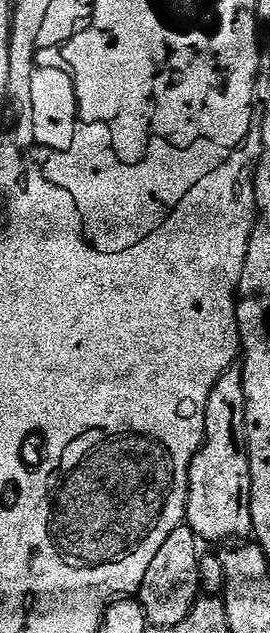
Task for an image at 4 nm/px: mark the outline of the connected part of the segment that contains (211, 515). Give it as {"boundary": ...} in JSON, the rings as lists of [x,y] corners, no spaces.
{"boundary":[[[232,366],[227,368],[221,374],[221,378],[217,378],[217,382],[213,386],[213,390],[209,394],[209,402],[205,406],[205,432],[203,434],[203,444],[195,453],[194,458],[191,460],[189,472],[187,474],[187,518],[185,524],[195,532],[196,537],[200,541],[212,540],[213,543],[222,545],[224,542],[239,542],[244,538],[252,535],[251,531],[251,471],[249,470],[249,462],[247,461],[247,454],[244,445],[235,437],[235,428],[240,427],[243,419],[243,374],[238,367]]]}

